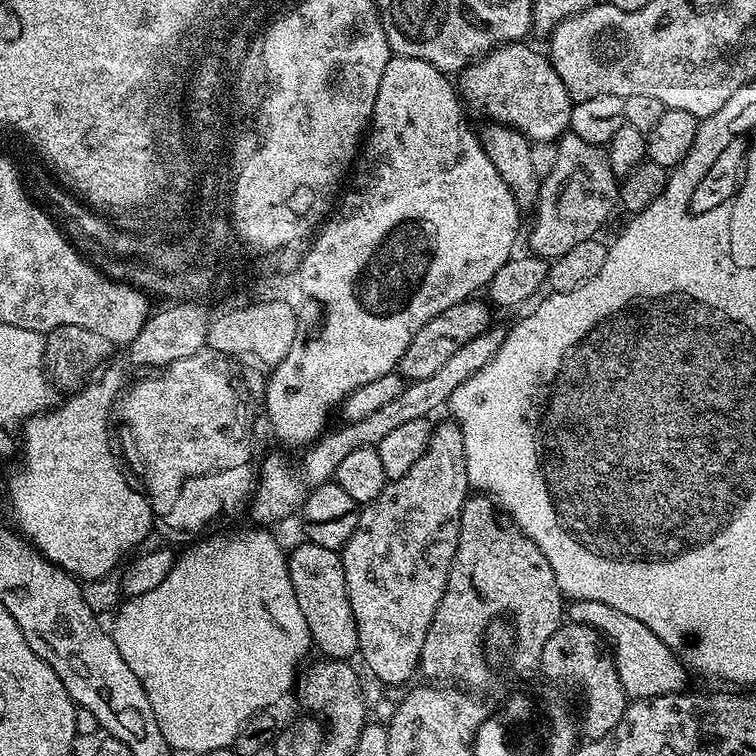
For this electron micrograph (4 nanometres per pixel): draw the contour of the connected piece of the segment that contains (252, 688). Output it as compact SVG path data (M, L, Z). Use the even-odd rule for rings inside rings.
M252 531L256 532L240 532L237 536L224 536L221 540L208 540L205 544L190 549L185 556L181 555L177 559L170 574L166 574L166 578L162 578L162 583L154 586L154 590L125 599L114 612L116 621L110 624L114 646L118 646L118 654L126 658L126 666L130 666L134 674L138 674L138 682L142 682L146 690L146 698L150 698L150 706L154 706L154 718L158 718L158 730L162 730L166 742L177 753L206 754L210 750L229 747L230 742L235 742L238 738L238 730L242 730L246 718L250 718L256 712L265 711L272 706L268 704L276 704L287 692L289 694L290 690L289 688L287 690L284 684L292 686L297 683L298 669L305 663L304 655L307 654L308 648L313 647L306 614L302 614L301 608L298 607L298 598L288 577L288 558L285 549L280 549L279 542L268 533L271 531Z

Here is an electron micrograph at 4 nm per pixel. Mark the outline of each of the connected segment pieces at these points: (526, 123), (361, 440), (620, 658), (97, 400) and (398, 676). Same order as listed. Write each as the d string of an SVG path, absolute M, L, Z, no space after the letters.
M516 41L502 44L479 57L461 71L458 88L461 97L476 110L486 112L487 119L509 124L533 143L553 143L569 131L573 101L545 53Z
M489 326L482 334L478 334L478 338L466 342L466 346L462 346L462 350L457 350L441 368L434 370L430 378L405 383L402 394L394 398L394 402L370 414L370 418L350 420L341 423L341 428L333 427L325 431L324 435L303 453L305 456L301 458L300 464L291 464L282 453L269 451L261 459L258 479L250 497L252 520L256 523L253 525L272 526L268 524L276 524L279 520L294 515L295 512L297 515L303 509L308 493L320 484L329 483L336 475L338 462L343 462L352 451L374 448L397 426L403 426L414 418L429 418L433 415L432 412L438 411L439 408L443 409L454 394L454 390L458 390L458 386L466 382L466 378L478 374L478 370L482 370L482 366L486 366L486 362L490 362L494 354L498 354L506 332L503 327L501 329L496 327Z
M597 600L571 601L567 605L566 616L571 623L590 626L610 645L616 658L618 682L622 682L622 690L628 695L629 701L655 696L675 696L685 691L687 684L684 683L687 682L690 672L684 661L670 650L670 646L666 646L666 642L662 642L662 638L658 638L658 634L654 634L654 630L650 630L650 626L638 622L638 618L630 618L630 614L622 614L622 610L614 610L614 606L606 606L606 602Z
M101 367L83 388L69 395L72 397L61 408L53 406L27 420L22 428L24 457L20 460L20 469L8 480L8 500L12 503L12 516L17 524L15 527L30 538L44 557L84 582L111 573L116 568L115 564L131 548L136 550L141 547L148 532L154 528L154 513L147 495L124 477L125 469L116 465L116 456L108 441L112 403L120 387L121 392L125 387L123 370L108 367Z
M445 420L445 424L437 423L433 427L422 458L418 458L402 478L389 480L378 498L361 507L358 526L340 552L346 574L346 594L358 626L358 656L384 684L404 684L412 675L417 675L422 642L426 642L426 630L430 630L434 610L438 610L438 602L442 602L450 566L454 562L462 506L470 495L462 430L455 420Z

